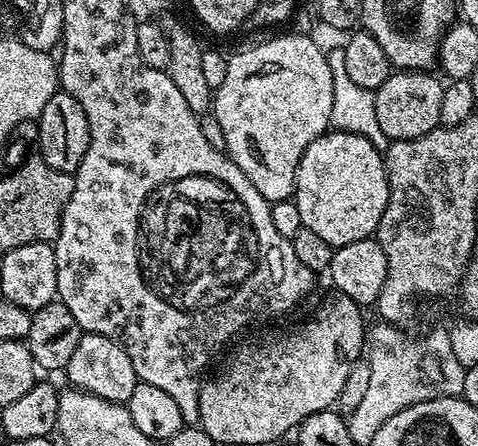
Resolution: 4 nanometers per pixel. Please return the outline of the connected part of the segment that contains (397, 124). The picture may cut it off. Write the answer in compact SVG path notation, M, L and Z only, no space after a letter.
M409 69L392 71L389 79L374 90L377 107L377 123L381 131L385 131L388 142L417 139L421 135L429 135L429 131L440 128L441 95L444 82L435 78L431 71Z

